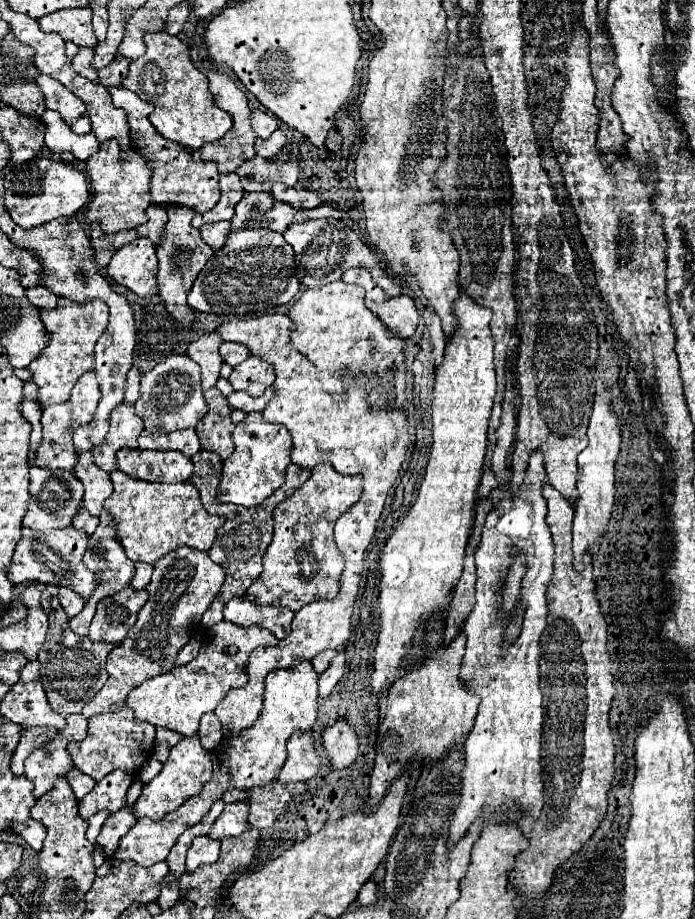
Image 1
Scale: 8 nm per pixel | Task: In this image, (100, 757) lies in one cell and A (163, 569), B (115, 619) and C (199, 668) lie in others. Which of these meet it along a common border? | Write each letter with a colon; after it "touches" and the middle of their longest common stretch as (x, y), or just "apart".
A: touches (105, 712)
B: apart
C: touches (138, 719)

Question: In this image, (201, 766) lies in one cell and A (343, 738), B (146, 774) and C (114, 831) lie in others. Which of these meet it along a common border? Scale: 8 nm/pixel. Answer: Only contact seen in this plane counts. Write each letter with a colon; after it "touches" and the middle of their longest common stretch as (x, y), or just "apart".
A: apart
B: touches (155, 776)
C: touches (135, 812)

